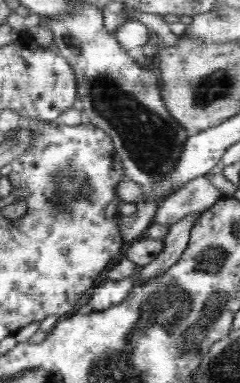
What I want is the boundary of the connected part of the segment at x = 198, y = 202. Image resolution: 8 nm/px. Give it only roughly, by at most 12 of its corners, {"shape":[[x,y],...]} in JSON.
{"shape":[[207,177],[194,178],[163,200],[151,225],[171,226],[221,198]]}

